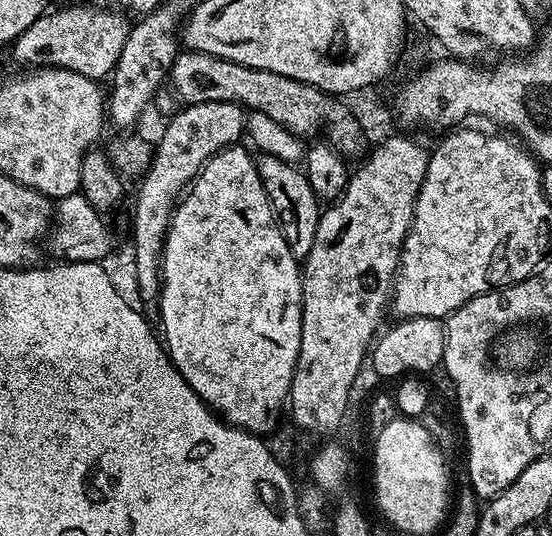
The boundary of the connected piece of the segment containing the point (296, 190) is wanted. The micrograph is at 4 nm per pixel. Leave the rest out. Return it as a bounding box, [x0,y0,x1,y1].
[255,153,321,261]

